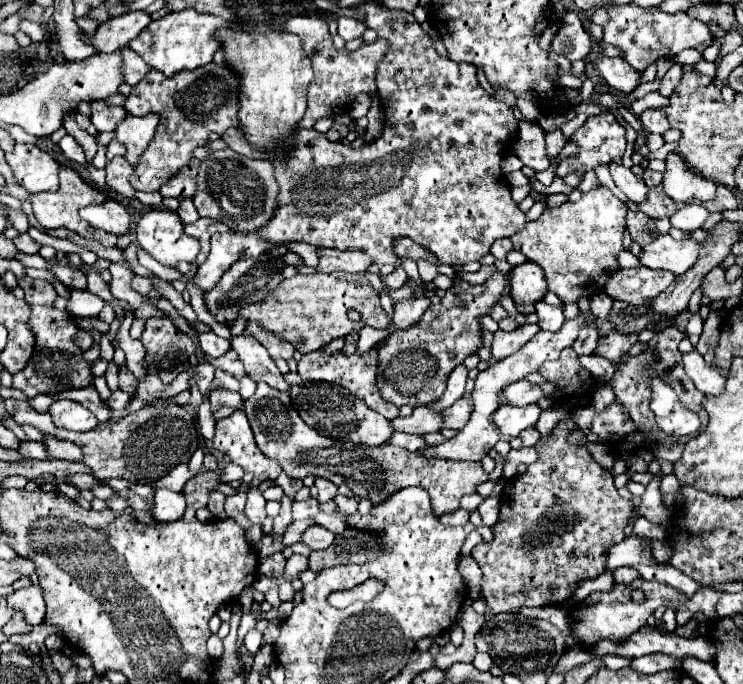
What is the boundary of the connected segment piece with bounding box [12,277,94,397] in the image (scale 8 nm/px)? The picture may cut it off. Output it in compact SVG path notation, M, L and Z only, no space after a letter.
M24 277L18 283L24 293L26 293L26 301L30 305L30 319L28 319L28 327L34 333L36 345L34 345L34 355L32 359L26 363L26 367L22 371L18 371L14 375L14 387L24 391L28 397L36 397L40 393L62 393L68 389L80 389L80 387L90 387L94 383L94 375L90 369L90 363L84 359L84 349L76 345L76 333L78 333L78 323L74 321L74 317L66 311L58 311L54 307L56 301L56 291L48 281L40 281L40 279L28 279Z

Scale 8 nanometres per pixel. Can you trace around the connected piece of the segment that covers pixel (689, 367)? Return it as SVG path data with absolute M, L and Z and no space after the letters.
M698 351L684 355L684 369L704 395L720 395L724 391L726 377L714 365L708 365Z

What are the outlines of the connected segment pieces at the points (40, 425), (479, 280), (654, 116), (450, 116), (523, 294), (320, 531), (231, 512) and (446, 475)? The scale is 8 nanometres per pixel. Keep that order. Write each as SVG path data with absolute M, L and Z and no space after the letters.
M174 397L154 399L152 403L146 403L144 407L140 407L138 411L124 415L122 419L102 423L88 433L64 431L56 427L48 413L38 413L26 401L6 399L4 405L6 405L6 413L18 425L32 425L44 435L56 435L56 439L76 443L84 451L84 463L92 469L92 475L100 481L120 477L132 483L154 485L176 465L186 463L192 457L192 453L200 447L200 431L198 431L198 421L194 411L188 405L174 403Z
M484 265L478 272L475 273L457 273L456 278L464 279L472 284L482 284L497 271L498 270L493 265Z
M646 109L646 111L640 115L640 123L642 123L642 127L644 127L648 133L660 133L660 135L662 135L664 131L670 129L664 113L658 111L658 109L656 109L656 111L654 111L654 109Z
M380 1L376 3L362 3L356 7L356 13L362 17L364 25L374 29L380 37L388 39L390 43L390 51L388 55L384 55L384 61L380 63L380 69L378 69L378 77L376 77L376 85L378 85L378 95L382 99L382 109L386 113L384 117L384 131L382 135L378 137L378 141L374 141L372 145L362 145L358 149L352 149L348 145L342 145L340 141L332 143L324 137L324 133L318 133L314 129L298 129L294 133L296 137L296 143L290 145L286 151L284 149L276 149L274 151L274 177L278 181L278 205L276 205L276 211L272 215L272 219L256 229L256 231L248 231L248 233L216 233L212 235L212 251L208 255L208 259L198 267L198 273L194 277L194 281L204 289L204 291L210 291L218 281L220 277L230 269L232 263L236 263L236 259L248 259L248 257L258 257L262 255L264 251L268 249L274 249L274 247L280 247L280 245L286 245L286 243L292 243L292 241L304 241L304 243L310 243L310 245L318 245L318 247L336 247L336 249L364 249L376 265L394 265L398 261L398 257L394 255L392 251L392 241L398 239L398 237L408 237L412 239L414 243L426 247L428 251L432 251L442 263L446 265L466 265L470 261L480 261L484 255L490 253L490 247L496 239L500 237L512 237L516 231L520 231L524 225L526 225L526 213L512 201L510 197L510 185L508 181L504 179L502 171L500 171L500 161L502 157L506 155L506 149L510 147L510 143L514 141L516 133L518 133L518 121L514 119L514 113L512 109L490 97L482 85L474 79L474 67L470 67L468 63L456 63L452 59L444 59L438 55L438 51L434 49L434 43L432 39L422 31L422 27L418 25L416 17L408 11L392 11L388 7L384 7Z
M522 263L510 271L510 297L516 303L516 309L524 315L534 313L534 303L544 297L546 279L536 263Z
M312 525L312 527L308 527L304 531L304 535L302 535L300 541L306 543L310 549L326 549L326 547L332 545L334 533L328 531L326 527L322 527L322 525Z
M240 489L236 495L226 497L226 505L224 507L226 507L226 515L230 519L234 519L236 523L240 523L244 529L250 529L252 523L244 515L244 503L246 503L246 491Z
M258 383L256 393L244 401L244 413L248 415L258 449L276 459L288 477L304 479L306 475L320 475L330 479L336 487L350 487L356 499L370 499L372 505L384 503L388 495L394 495L408 485L418 485L428 491L432 499L432 513L438 517L440 513L456 511L464 495L476 493L476 487L488 481L488 473L480 461L424 459L420 453L410 453L394 445L358 447L348 441L338 445L334 439L320 435L300 419L288 393L272 389L266 383Z

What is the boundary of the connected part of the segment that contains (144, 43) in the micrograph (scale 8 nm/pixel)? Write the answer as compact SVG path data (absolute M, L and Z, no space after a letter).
M196 9L172 11L166 17L152 21L136 39L132 39L130 49L136 51L156 71L162 71L166 77L172 77L182 69L190 71L210 63L214 53L220 49L216 31L222 27L230 27L230 25L216 15L204 15L198 13Z

